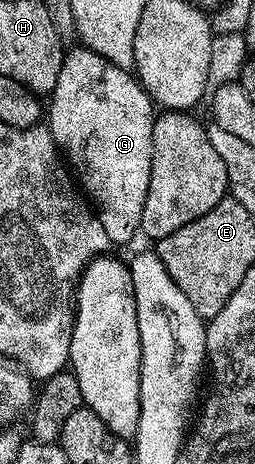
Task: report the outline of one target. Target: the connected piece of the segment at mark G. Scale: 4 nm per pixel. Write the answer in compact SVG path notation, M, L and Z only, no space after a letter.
M77 45L62 58L59 81L49 101L49 131L67 156L80 190L91 200L110 244L138 238L153 156L155 115L145 111L151 107L148 93L130 72L88 47Z

